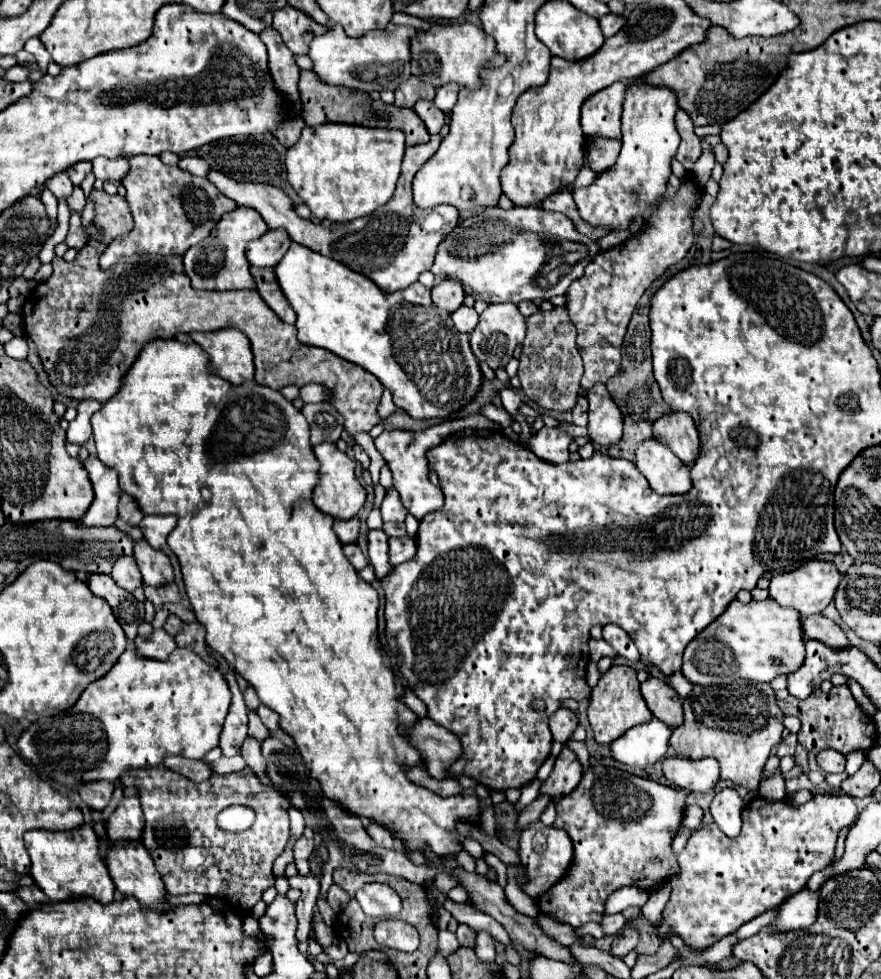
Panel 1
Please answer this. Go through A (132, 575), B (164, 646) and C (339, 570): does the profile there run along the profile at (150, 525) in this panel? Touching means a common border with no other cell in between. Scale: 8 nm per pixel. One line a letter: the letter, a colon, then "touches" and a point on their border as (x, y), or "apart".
A: apart
B: apart
C: touches (166, 514)

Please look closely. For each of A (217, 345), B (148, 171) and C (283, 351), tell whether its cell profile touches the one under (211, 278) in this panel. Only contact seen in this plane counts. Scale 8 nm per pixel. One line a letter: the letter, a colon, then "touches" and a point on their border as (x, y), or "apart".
A: apart
B: touches (223, 213)
C: touches (205, 289)

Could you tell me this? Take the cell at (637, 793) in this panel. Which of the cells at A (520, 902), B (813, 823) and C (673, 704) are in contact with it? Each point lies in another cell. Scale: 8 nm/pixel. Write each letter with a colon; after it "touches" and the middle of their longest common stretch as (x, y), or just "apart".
A: touches (538, 906)
B: touches (679, 866)
C: apart

